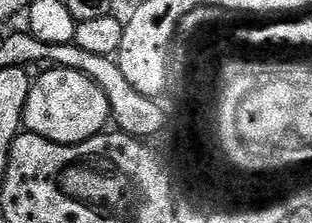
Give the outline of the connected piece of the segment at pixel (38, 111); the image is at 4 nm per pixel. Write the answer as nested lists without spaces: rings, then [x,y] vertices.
[[[55,66],[32,83],[22,127],[58,144],[79,144],[100,135],[111,119],[109,99],[94,81],[77,69]]]

